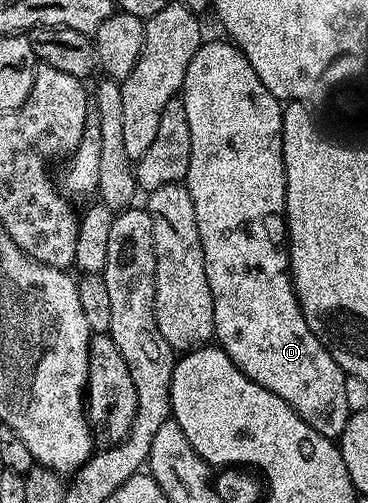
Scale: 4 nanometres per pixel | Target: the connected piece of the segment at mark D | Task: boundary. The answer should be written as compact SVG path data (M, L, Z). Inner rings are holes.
M227 39L224 40L212 40L209 44L208 41L201 43L200 49L194 54L194 58L186 70L186 78L182 89L182 99L186 106L186 116L190 122L190 140L192 142L192 157L190 158L190 170L188 171L186 187L190 198L194 198L194 210L198 214L198 230L202 234L202 242L204 243L207 274L210 278L212 293L216 299L215 339L219 341L232 361L249 378L274 394L278 394L311 428L318 430L323 436L338 438L348 425L350 415L348 389L350 380L339 359L334 355L333 349L323 339L320 341L316 337L317 329L315 327L312 329L308 325L310 320L304 311L299 296L296 295L293 273L290 271L288 221L284 215L287 204L287 170L284 168L284 108L281 101L277 100L276 95L266 88L262 78L258 76L254 66L250 66L250 62L244 57L243 52L236 47L235 43L229 42Z

